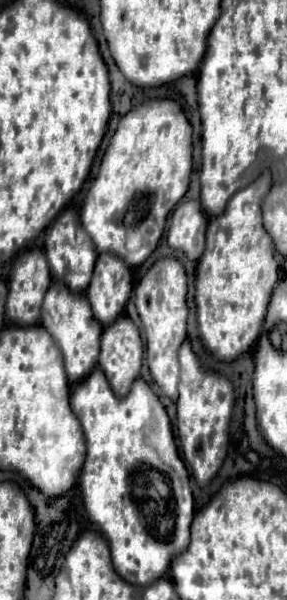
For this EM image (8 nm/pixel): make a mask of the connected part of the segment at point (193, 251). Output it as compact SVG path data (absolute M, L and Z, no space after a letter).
M199 201L179 203L173 211L167 245L171 249L183 251L189 261L197 263L205 249L205 231L207 231L207 215L201 211Z

